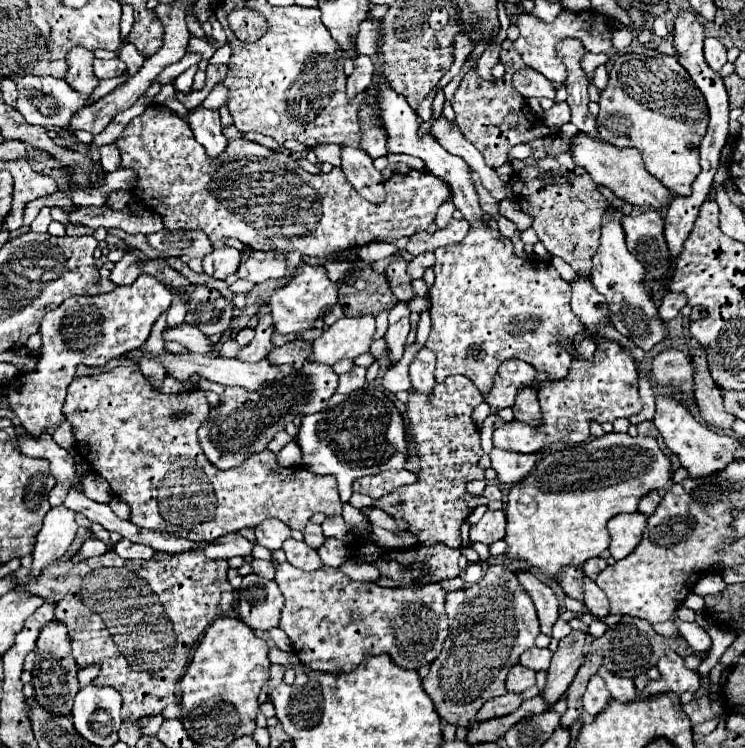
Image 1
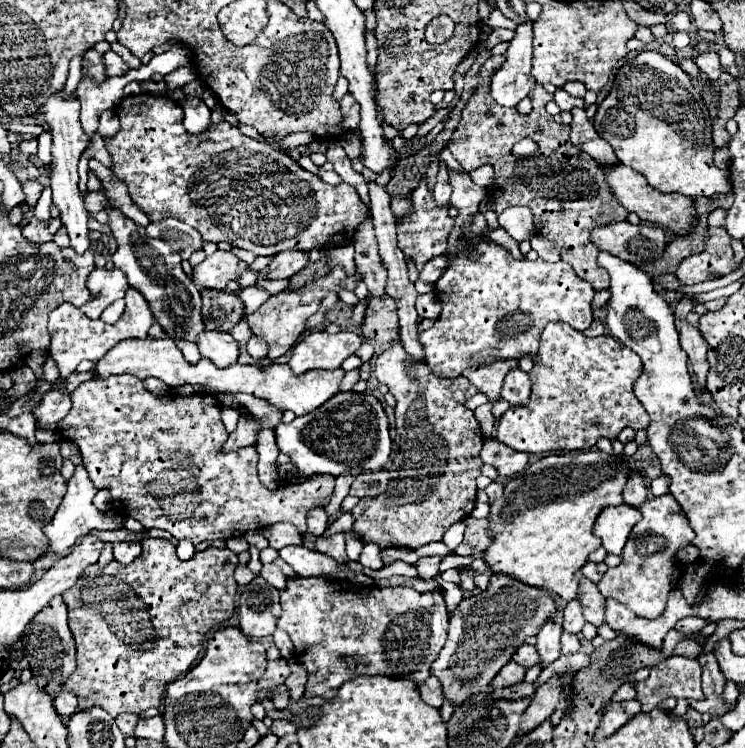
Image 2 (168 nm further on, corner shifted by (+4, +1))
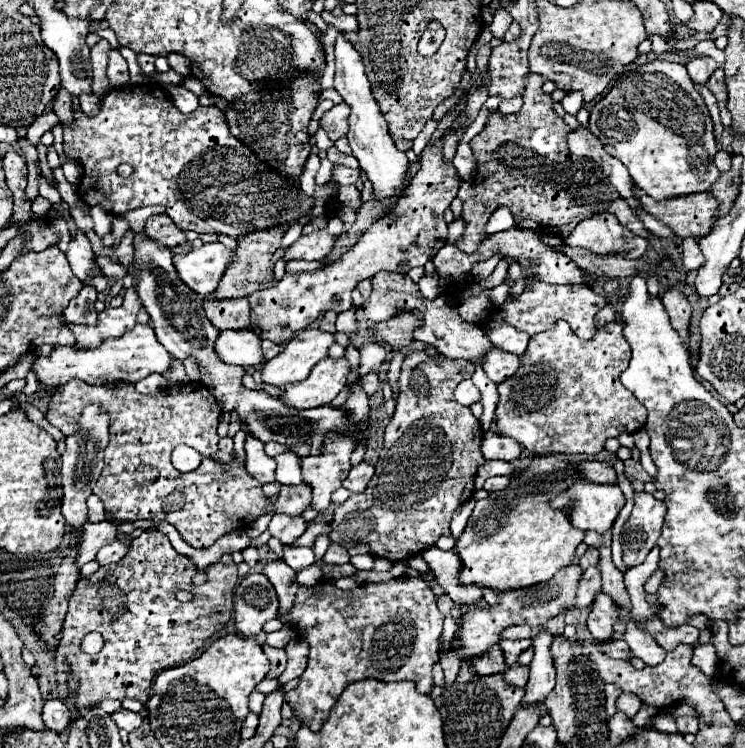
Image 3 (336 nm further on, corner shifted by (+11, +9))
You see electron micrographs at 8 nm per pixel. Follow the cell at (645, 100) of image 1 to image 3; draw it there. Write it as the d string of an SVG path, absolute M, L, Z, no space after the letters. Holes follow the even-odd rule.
M653 60L649 64L637 66L635 70L623 74L609 94L605 94L591 110L589 130L597 136L609 156L621 160L635 186L641 188L647 196L655 200L665 198L679 198L697 192L709 192L711 184L719 178L719 170L713 162L717 154L715 134L713 134L713 120L709 110L687 74L687 68L667 60Z

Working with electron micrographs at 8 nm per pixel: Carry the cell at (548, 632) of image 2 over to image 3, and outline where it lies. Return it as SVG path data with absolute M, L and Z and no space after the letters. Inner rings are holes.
M541 630L539 636L533 640L535 656L529 664L531 676L525 686L525 696L523 696L521 706L541 704L555 686L555 668L553 668L553 660L549 652L549 640L553 640L553 636L545 630Z

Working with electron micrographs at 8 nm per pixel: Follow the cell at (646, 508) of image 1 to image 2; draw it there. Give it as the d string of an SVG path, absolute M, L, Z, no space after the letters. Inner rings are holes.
M632 472L632 480L628 480L628 484L624 486L624 502L628 506L640 508L646 500L648 500L646 480L644 480L644 476L640 472Z

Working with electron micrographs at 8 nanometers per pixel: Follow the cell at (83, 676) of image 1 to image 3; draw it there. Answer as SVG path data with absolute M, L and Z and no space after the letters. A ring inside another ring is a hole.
M49 700L43 706L43 724L51 732L63 732L69 726L69 710L61 700Z

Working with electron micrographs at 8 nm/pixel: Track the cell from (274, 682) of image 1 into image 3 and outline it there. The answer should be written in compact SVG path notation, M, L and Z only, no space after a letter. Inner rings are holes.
M263 646L267 658L271 660L271 670L269 670L269 678L277 678L283 674L285 670L285 662L287 662L287 654L285 650L279 650L279 648L271 648L271 646Z

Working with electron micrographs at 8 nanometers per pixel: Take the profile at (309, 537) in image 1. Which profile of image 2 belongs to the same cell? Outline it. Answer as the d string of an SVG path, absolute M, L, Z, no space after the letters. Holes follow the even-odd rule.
M312 508L312 512L308 512L308 534L312 536L322 536L328 528L328 516L322 508Z

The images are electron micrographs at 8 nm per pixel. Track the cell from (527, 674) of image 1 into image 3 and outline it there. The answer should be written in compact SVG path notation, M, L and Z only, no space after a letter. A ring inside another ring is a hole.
M495 644L493 648L485 650L483 654L479 656L473 656L471 660L471 668L481 674L481 676L489 676L489 674L499 674L507 668L505 660L503 660L503 652L501 652L501 646Z

